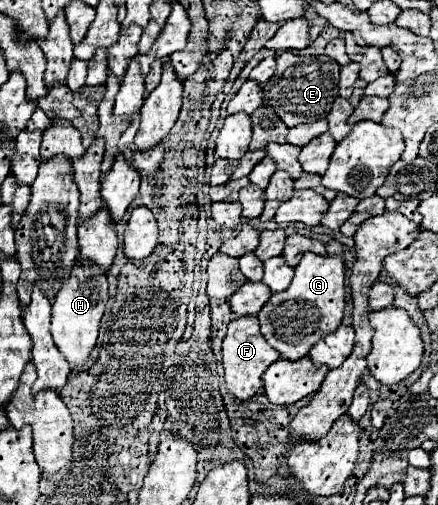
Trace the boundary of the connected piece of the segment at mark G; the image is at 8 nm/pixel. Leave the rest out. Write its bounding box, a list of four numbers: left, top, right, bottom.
[259,253,345,361]

